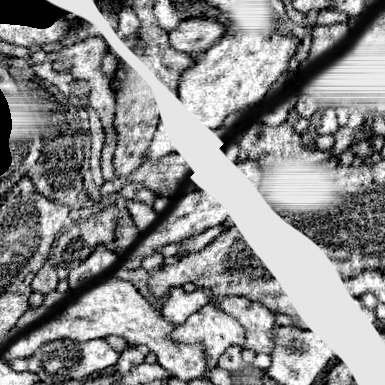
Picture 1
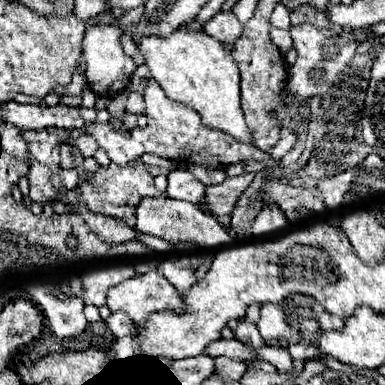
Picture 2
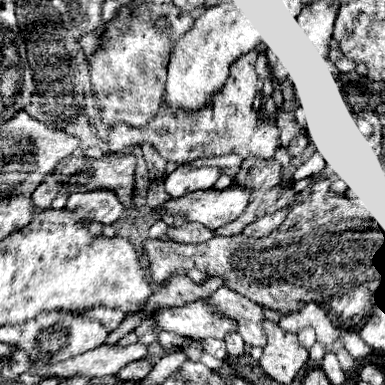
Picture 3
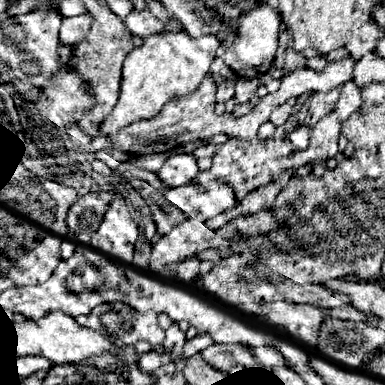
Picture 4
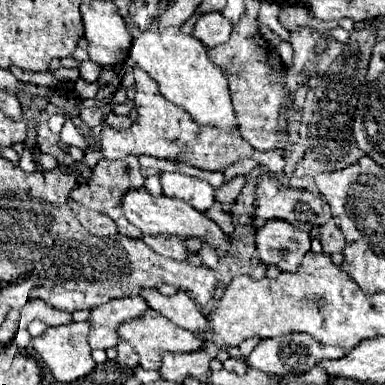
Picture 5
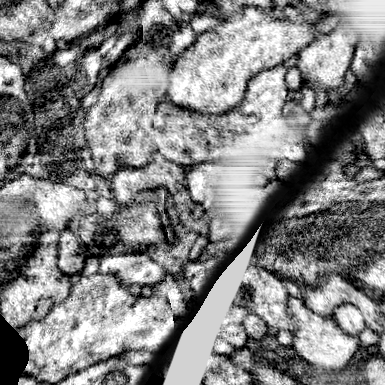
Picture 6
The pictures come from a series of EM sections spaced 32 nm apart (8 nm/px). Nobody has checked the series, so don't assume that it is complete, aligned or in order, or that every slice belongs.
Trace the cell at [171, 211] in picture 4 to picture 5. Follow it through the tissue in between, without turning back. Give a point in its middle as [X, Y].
[226, 195]

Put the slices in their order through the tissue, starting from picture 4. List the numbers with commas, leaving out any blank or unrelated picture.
4, 2, 1, 5, 3, 6

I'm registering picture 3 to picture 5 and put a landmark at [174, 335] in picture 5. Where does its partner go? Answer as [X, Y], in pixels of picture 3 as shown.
[192, 317]

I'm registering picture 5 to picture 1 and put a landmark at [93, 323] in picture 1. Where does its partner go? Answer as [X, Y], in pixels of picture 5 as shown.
[264, 323]

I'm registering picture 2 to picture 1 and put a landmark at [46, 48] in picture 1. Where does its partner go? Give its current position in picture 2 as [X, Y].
[338, 30]

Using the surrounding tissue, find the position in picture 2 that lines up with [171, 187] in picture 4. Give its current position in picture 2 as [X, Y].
[190, 202]

